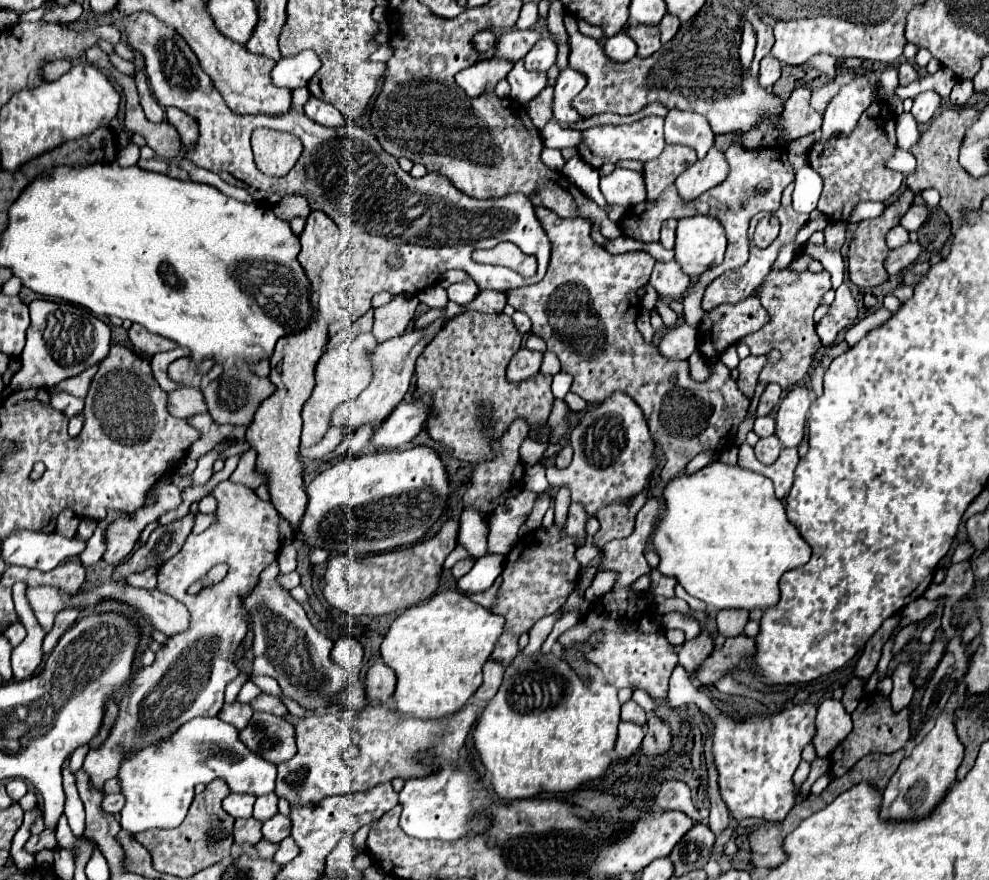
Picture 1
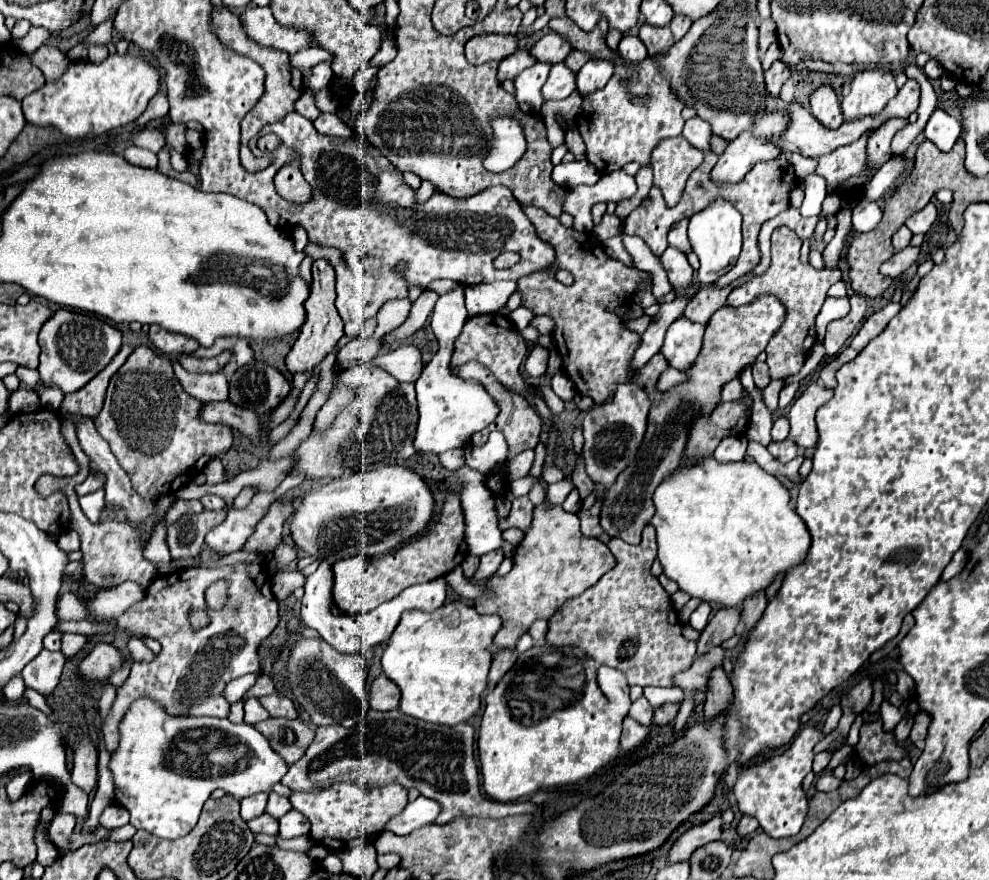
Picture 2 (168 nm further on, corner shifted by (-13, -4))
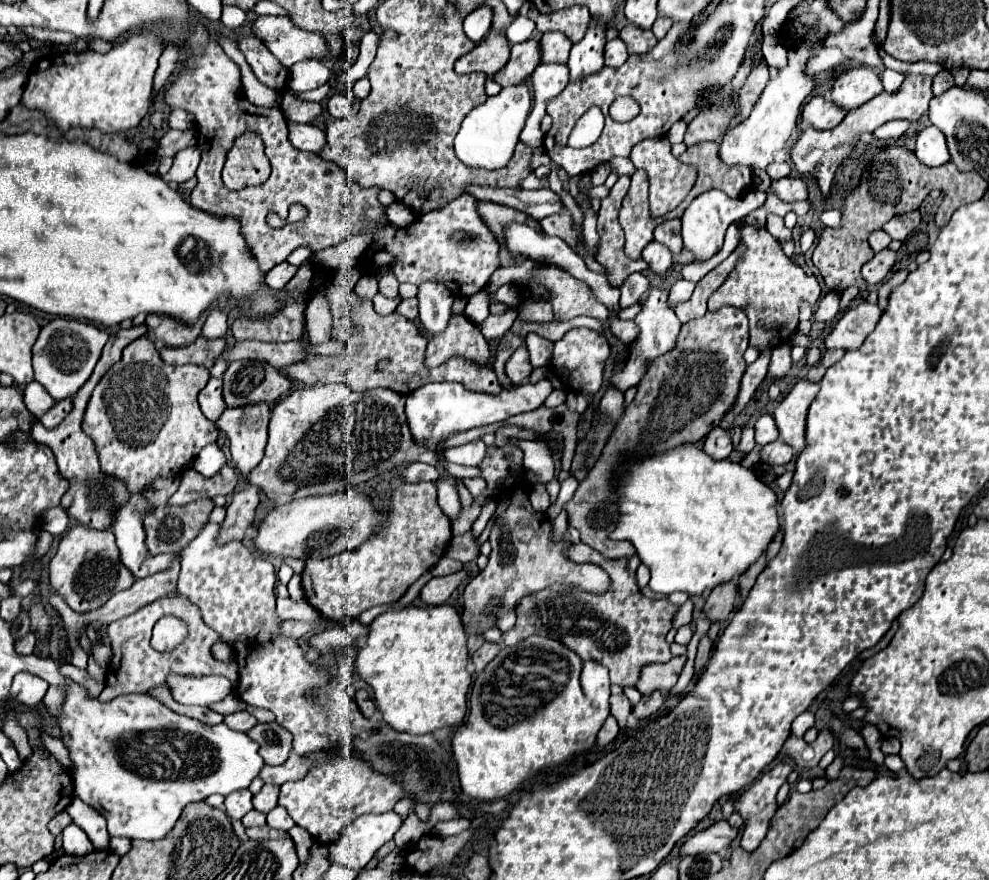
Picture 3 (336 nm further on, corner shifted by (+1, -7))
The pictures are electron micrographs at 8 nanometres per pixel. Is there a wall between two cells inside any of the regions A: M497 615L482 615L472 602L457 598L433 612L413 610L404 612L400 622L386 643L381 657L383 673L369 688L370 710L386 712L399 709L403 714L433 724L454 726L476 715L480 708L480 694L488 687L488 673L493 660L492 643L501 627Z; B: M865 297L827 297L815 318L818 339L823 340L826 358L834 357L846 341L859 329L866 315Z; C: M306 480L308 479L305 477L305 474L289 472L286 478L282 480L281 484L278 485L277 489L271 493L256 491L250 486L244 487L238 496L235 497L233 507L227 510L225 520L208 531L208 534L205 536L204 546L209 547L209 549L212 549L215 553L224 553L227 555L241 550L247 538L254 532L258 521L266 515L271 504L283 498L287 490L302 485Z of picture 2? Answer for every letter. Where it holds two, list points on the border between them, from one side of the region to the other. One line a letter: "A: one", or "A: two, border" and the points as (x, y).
A: two, border (382, 673), (389, 677), (400, 690), (399, 708)
B: two, border (849, 299), (849, 309), (841, 318), (833, 320), (826, 327), (823, 339)
C: two, border (256, 491), (245, 506), (240, 508), (233, 507)

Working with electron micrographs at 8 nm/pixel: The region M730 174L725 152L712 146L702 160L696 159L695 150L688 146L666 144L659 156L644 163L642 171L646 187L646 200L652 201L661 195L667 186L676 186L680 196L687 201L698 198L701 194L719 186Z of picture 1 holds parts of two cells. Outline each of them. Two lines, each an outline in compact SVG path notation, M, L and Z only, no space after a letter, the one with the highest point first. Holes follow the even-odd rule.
M666 144L659 156L644 163L642 171L646 187L646 200L652 201L661 195L661 192L672 186L676 178L695 164L695 150L688 146Z
M712 146L702 160L696 159L687 170L677 178L674 186L680 196L687 201L698 198L701 194L719 186L730 174L725 152Z

